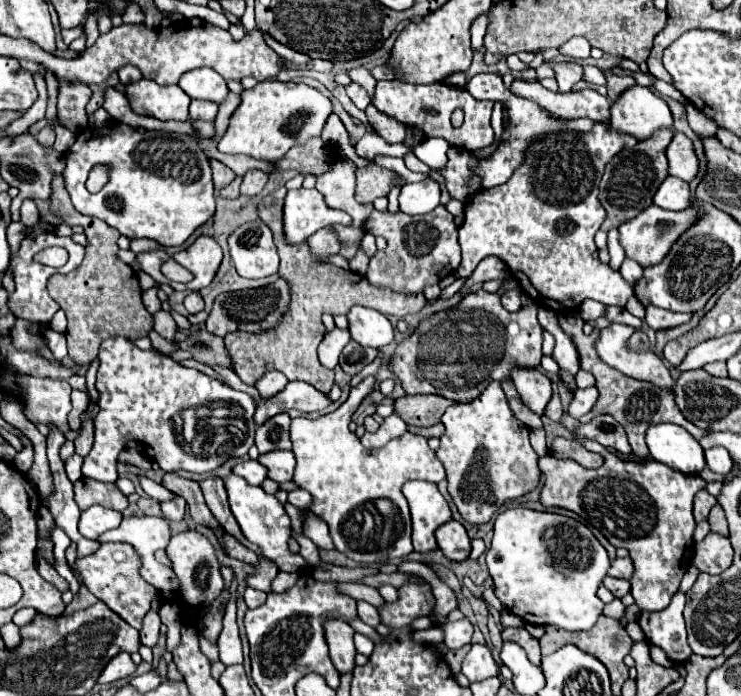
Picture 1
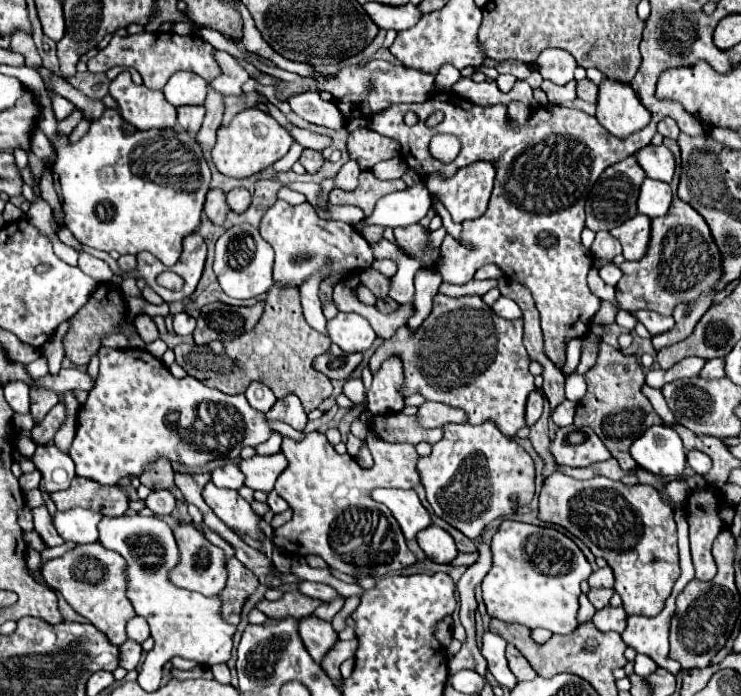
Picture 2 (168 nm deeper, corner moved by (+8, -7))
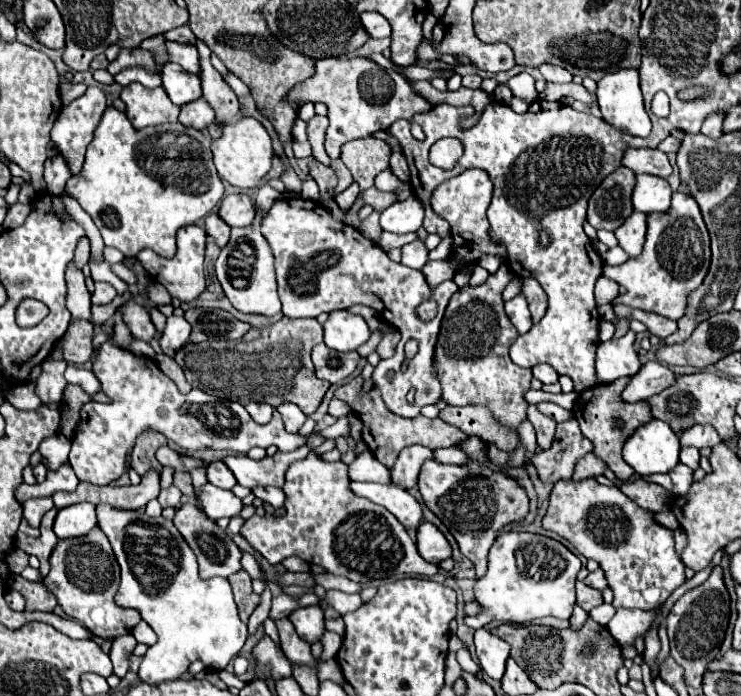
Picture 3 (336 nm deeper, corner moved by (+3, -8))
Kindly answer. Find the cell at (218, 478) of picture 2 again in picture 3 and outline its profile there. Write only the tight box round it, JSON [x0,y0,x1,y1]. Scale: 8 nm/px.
[206,462,236,490]

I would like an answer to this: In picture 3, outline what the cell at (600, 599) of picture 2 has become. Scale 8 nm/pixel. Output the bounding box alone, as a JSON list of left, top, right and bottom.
[576,582,604,612]

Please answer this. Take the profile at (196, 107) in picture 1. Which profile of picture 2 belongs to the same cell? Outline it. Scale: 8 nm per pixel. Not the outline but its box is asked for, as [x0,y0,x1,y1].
[177,105,205,137]

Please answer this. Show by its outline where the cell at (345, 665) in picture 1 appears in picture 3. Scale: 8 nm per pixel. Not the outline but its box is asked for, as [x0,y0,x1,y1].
[290,606,326,644]

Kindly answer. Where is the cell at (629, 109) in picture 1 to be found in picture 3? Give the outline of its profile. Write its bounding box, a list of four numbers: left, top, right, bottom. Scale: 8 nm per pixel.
[598,68,652,136]

